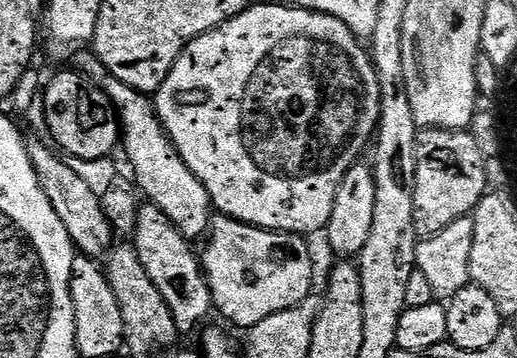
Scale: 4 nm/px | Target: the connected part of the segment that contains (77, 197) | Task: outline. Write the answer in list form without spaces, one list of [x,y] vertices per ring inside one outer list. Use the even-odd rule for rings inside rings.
[[[28,137],[25,140],[27,153],[30,155],[31,165],[38,175],[39,185],[46,193],[46,197],[57,212],[67,234],[72,239],[73,246],[87,257],[101,258],[113,246],[114,230],[107,219],[101,196],[94,191],[91,185],[72,167],[66,165],[56,157],[38,138]]]

